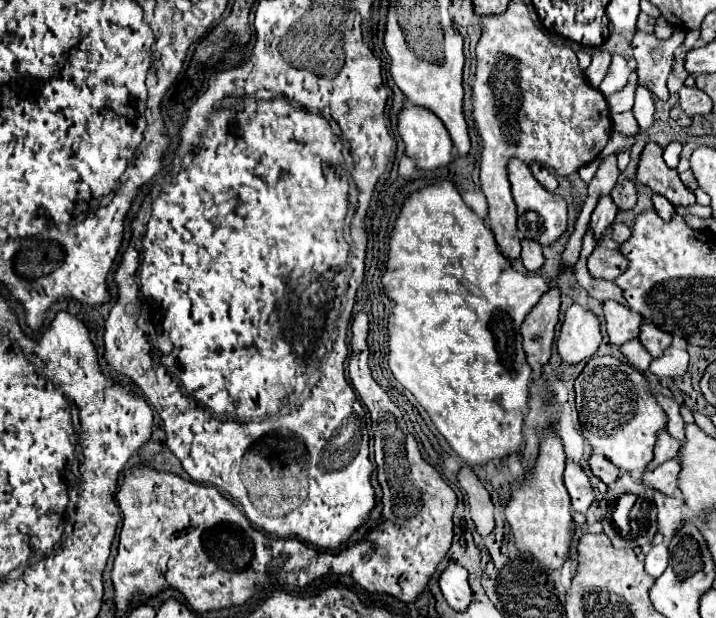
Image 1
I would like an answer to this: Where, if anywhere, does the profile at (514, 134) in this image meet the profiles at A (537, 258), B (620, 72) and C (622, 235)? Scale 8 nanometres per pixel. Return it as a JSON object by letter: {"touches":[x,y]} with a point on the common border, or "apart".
{"A":{"touches":[520,248]},"B":{"touches":[601,93]},"C":"apart"}

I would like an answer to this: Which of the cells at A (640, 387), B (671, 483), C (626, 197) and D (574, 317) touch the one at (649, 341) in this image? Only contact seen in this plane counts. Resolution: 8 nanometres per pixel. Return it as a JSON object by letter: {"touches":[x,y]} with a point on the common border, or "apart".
{"A":"apart","B":"apart","C":"apart","D":"apart"}

